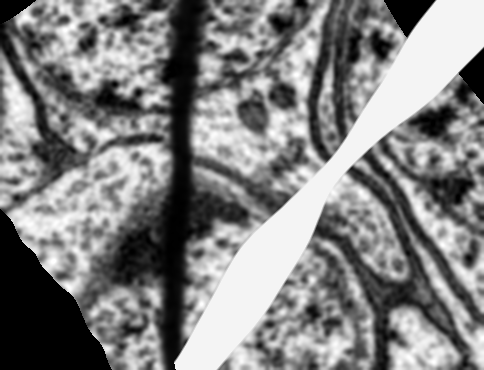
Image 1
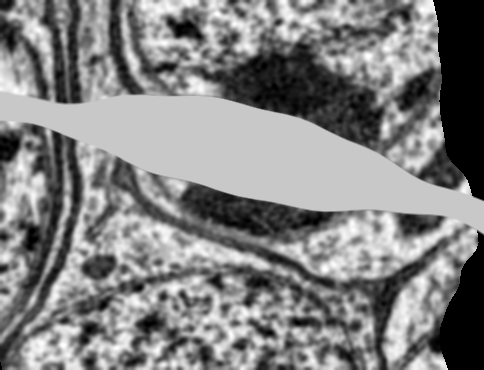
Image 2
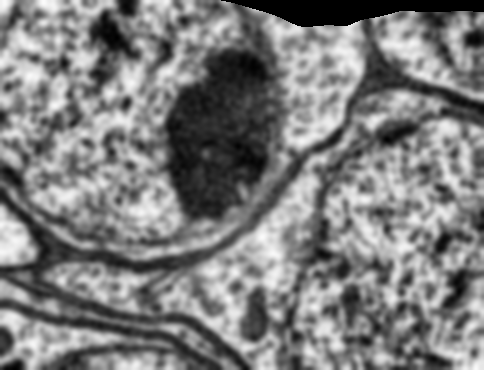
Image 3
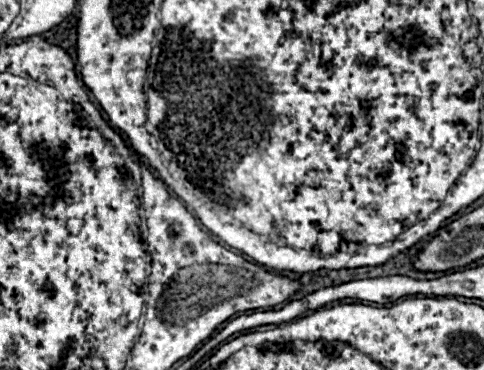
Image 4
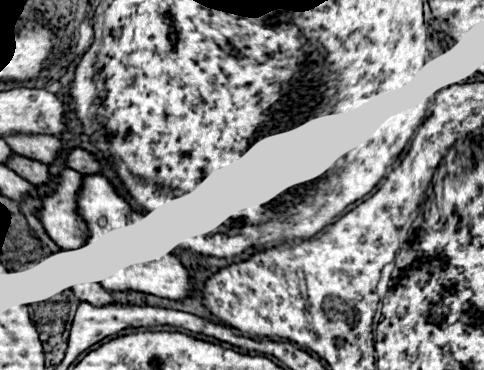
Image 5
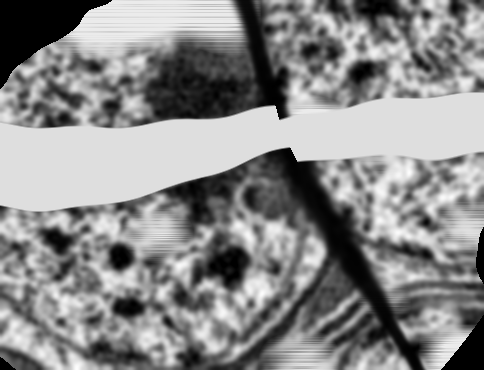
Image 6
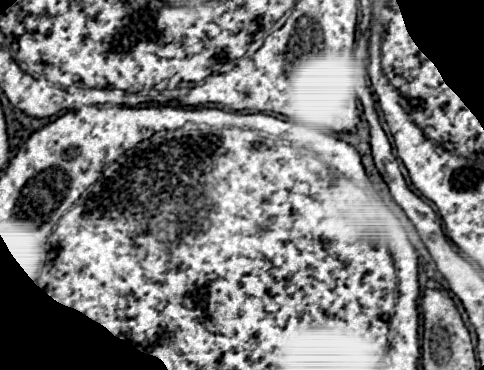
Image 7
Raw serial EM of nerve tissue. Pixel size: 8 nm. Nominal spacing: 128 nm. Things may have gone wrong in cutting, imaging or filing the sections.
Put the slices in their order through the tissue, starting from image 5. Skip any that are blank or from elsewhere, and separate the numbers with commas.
5, 1, 3, 2, 6, 4, 7

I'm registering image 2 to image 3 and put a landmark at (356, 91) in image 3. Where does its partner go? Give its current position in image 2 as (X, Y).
(364, 272)

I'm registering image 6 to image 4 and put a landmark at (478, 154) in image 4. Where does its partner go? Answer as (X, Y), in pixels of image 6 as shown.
(90, 363)

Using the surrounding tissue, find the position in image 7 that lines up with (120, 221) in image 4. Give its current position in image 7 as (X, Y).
(206, 57)

